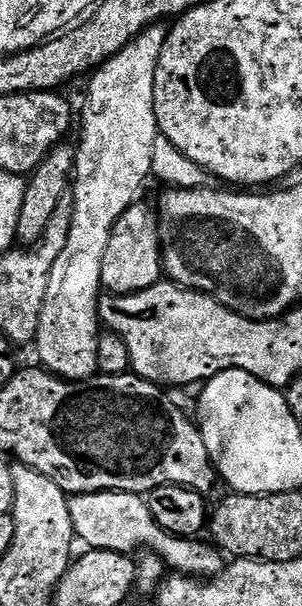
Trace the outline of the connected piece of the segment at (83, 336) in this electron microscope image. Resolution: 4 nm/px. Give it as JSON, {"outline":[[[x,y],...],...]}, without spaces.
{"outline":[[[157,24],[146,28],[122,52],[96,67],[87,79],[88,99],[84,102],[84,123],[80,126],[80,142],[76,152],[74,185],[74,218],[66,248],[58,256],[49,274],[49,288],[42,304],[41,319],[34,341],[39,365],[65,380],[87,380],[97,373],[98,340],[102,333],[100,300],[102,287],[102,256],[106,256],[106,244],[110,244],[110,232],[122,215],[135,206],[141,197],[140,189],[153,177],[151,161],[154,158],[155,140],[158,135],[154,112],[154,84],[158,72],[158,60],[168,39],[169,27]]]}

